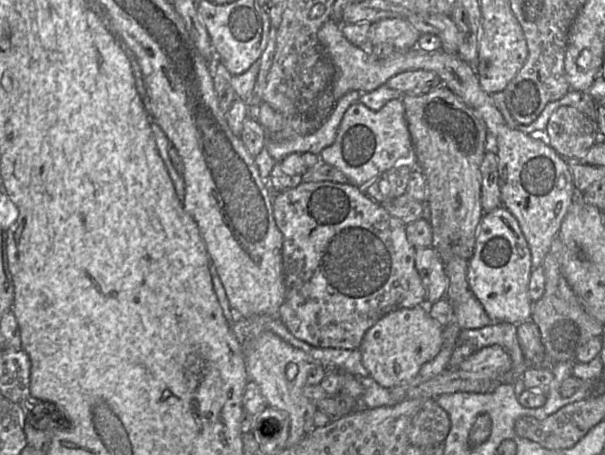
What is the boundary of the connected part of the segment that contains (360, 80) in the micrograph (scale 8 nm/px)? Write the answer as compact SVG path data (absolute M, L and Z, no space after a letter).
M333 20L322 25L317 37L323 53L335 70L332 82L332 95L335 101L350 91L371 92L385 85L388 79L399 73L427 70L436 72L443 85L483 119L487 127L487 150L494 150L498 158L502 205L519 223L531 252L532 270L542 266L577 194L566 159L544 138L533 137L509 127L492 96L480 86L475 67L457 54L449 54L441 49L426 52L416 46L407 50L394 50L386 59L377 60L369 55L368 48L359 48L350 43L341 31L341 24Z

